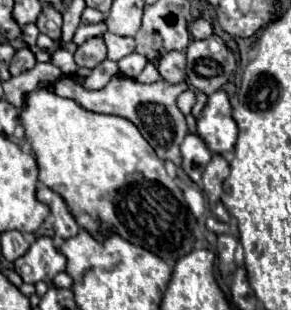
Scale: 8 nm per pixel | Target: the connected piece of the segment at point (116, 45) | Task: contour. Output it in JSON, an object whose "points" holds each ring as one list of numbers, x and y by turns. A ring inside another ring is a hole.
{"points":[[107,31,103,35,103,41,107,45,107,59,111,59,111,61,119,61,125,55,135,51,135,39,131,39,131,37,119,37,119,35,113,35]]}

